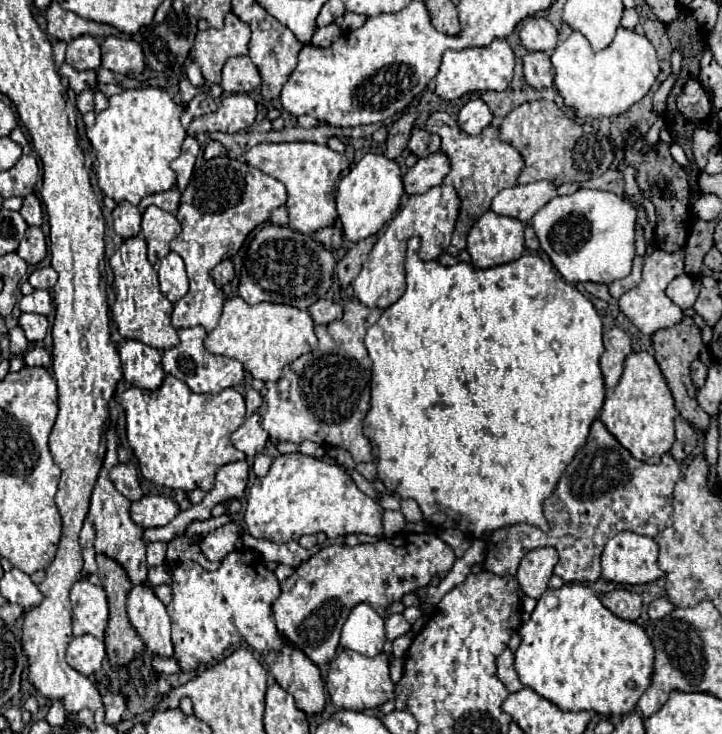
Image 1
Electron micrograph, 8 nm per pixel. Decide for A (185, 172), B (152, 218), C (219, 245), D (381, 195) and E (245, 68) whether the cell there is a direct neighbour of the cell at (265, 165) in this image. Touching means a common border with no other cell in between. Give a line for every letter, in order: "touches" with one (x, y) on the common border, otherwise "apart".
A: apart
B: apart
C: touches (270, 176)
D: touches (335, 200)
E: apart

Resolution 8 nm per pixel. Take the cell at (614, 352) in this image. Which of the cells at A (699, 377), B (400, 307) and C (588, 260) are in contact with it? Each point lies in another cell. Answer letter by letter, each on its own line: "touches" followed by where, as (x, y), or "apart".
A: apart
B: touches (599, 360)
C: apart

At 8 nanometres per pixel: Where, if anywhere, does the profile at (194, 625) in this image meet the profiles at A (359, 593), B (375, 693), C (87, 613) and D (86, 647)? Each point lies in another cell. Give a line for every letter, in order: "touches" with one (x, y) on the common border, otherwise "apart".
A: touches (282, 634)
B: touches (325, 691)
C: apart
D: apart

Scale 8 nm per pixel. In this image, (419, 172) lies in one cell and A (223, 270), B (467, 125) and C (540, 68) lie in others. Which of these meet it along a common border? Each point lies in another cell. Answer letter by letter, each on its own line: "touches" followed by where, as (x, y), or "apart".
A: apart
B: apart
C: apart

